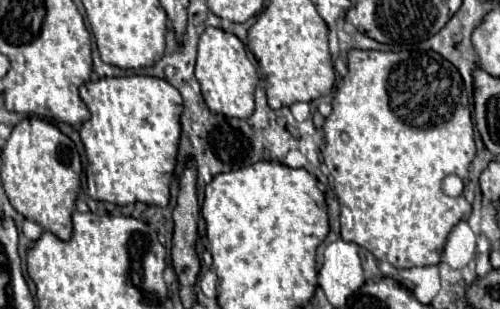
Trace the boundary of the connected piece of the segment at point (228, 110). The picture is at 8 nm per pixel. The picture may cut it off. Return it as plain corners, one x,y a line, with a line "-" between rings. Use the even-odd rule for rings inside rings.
213,26
205,28
205,32
199,38
195,76
201,84
203,98
211,112
233,118
249,118
253,114
253,92
259,76
255,66
247,58
245,46
235,34

